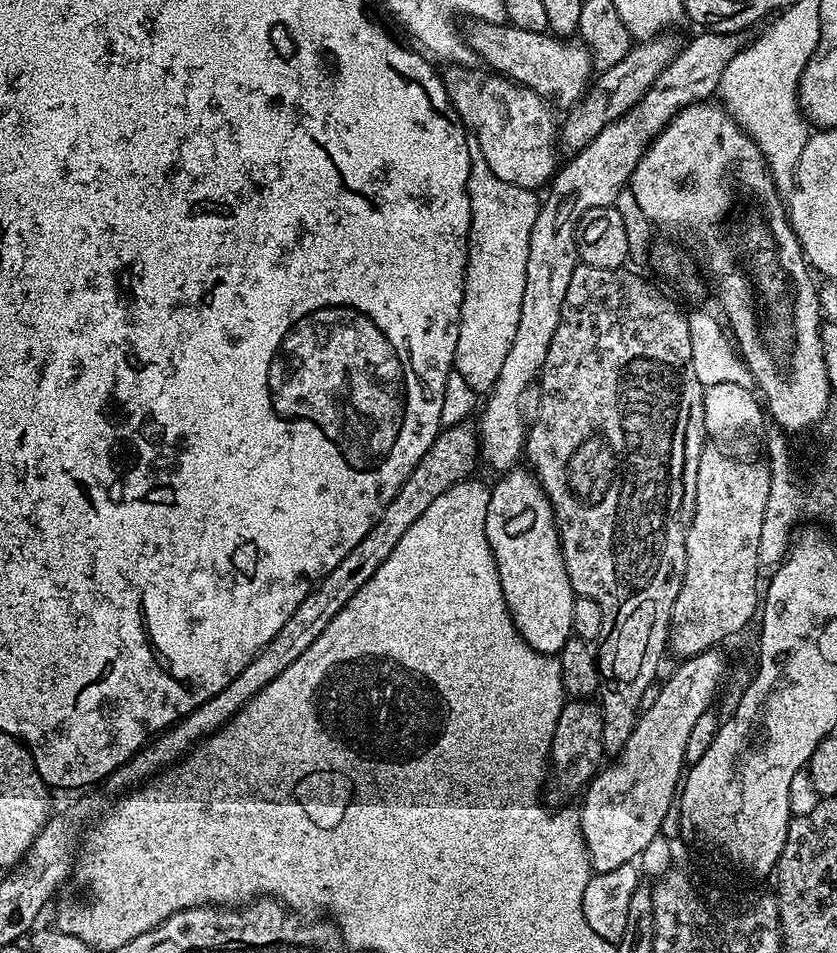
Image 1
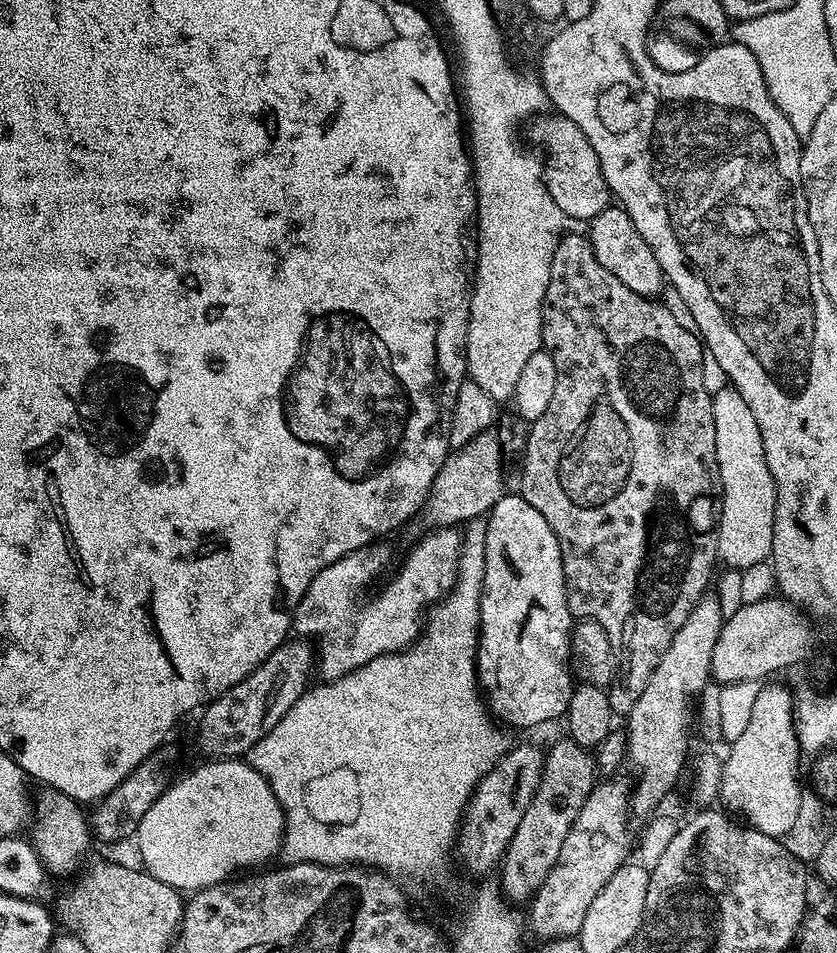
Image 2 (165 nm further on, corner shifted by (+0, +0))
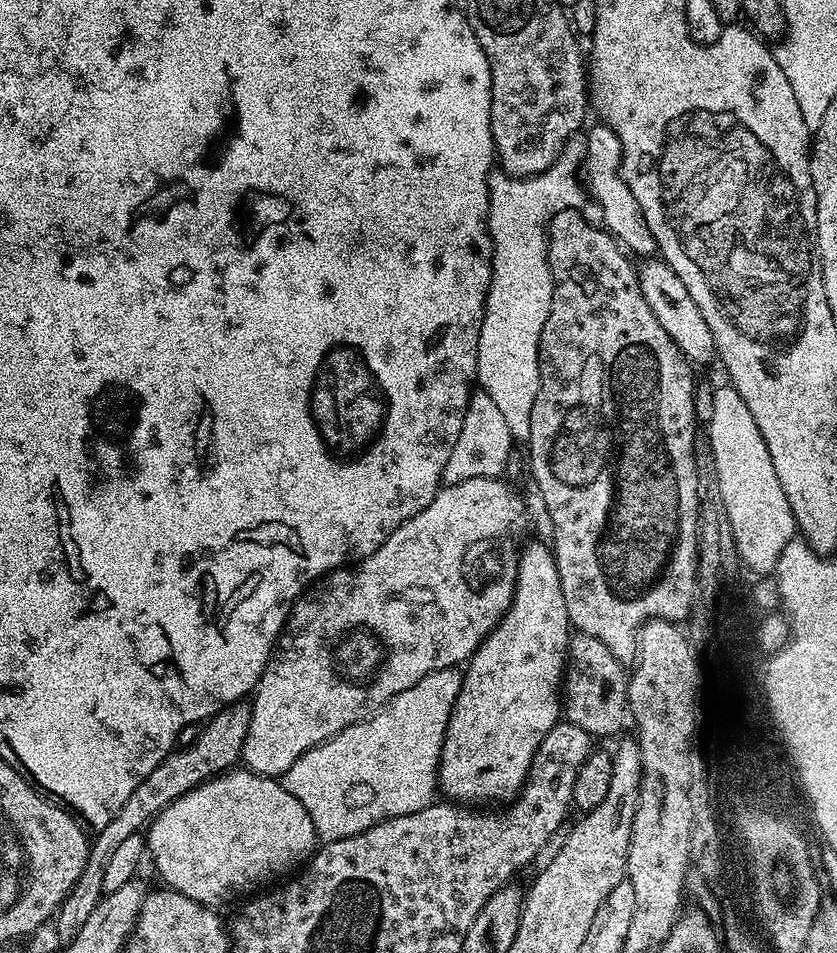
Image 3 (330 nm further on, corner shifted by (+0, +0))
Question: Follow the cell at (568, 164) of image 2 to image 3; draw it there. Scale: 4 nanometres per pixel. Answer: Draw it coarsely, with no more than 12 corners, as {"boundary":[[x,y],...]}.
{"boundary":[[603,122],[589,132],[582,176],[603,223],[629,253],[656,243],[624,181],[622,142]]}

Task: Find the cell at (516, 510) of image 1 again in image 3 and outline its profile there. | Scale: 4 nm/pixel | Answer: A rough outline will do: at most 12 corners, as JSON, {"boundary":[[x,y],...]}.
{"boundary":[[547,543],[462,672],[438,788],[519,793],[561,719],[570,625]]}

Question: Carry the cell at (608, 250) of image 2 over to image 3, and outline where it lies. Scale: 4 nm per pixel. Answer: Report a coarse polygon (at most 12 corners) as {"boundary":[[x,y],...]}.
{"boundary":[[659,258],[635,269],[658,326],[693,365],[717,359],[690,290]]}

